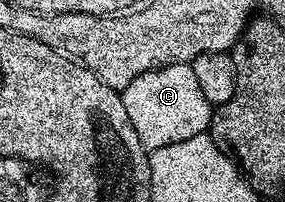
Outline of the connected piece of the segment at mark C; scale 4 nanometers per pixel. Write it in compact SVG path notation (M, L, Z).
M171 64L138 74L130 86L122 89L120 97L138 142L149 153L162 146L174 146L174 142L186 142L186 138L203 136L211 129L214 108L202 94L191 64Z

